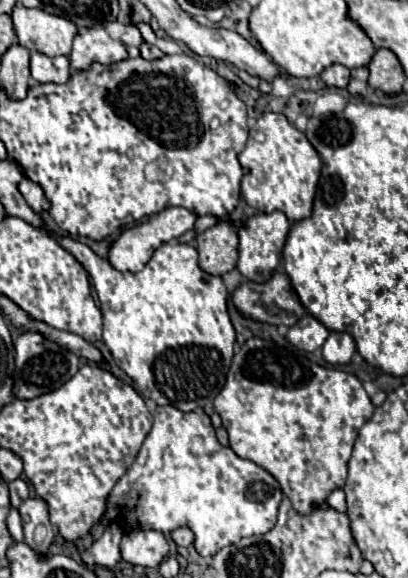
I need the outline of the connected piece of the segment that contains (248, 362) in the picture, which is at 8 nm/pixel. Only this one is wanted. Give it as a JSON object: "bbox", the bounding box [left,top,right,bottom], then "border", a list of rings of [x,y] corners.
{"bbox":[214,338,374,514],"border":[[[262,338],[246,340],[234,356],[226,384],[214,398],[214,408],[230,436],[230,448],[240,458],[248,458],[270,472],[298,514],[310,514],[316,506],[326,502],[332,490],[344,488],[354,440],[362,424],[366,424],[374,412],[362,382],[354,374],[310,362],[300,352],[286,354],[286,348]]]}

